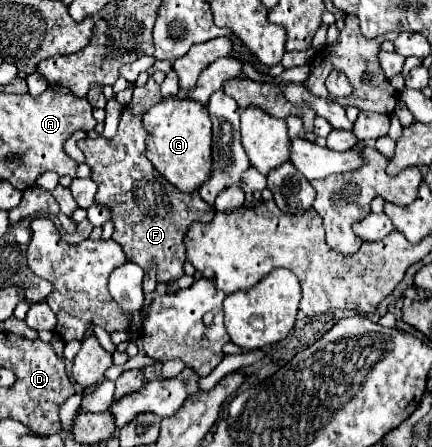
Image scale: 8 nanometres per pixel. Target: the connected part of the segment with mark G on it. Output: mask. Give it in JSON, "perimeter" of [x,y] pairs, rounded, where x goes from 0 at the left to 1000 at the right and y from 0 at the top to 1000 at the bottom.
{"perimeter":[[[431,210],[375,219],[333,255],[333,286],[347,295],[338,349],[394,412],[421,430],[444,430],[481,403],[491,371],[491,273],[472,233],[458,233]]]}

